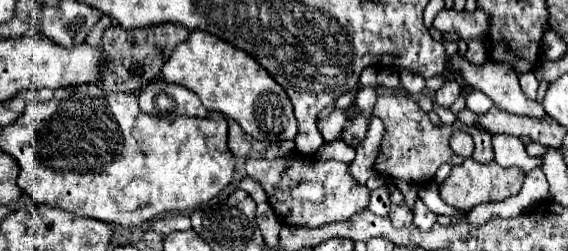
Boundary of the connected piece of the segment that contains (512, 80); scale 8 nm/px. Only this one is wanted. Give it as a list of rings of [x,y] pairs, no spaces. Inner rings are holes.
[[[456,54],[452,58],[452,68],[460,70],[464,80],[474,88],[488,94],[498,108],[504,108],[512,114],[532,116],[532,118],[544,118],[546,112],[542,104],[530,102],[526,94],[520,90],[518,74],[510,64],[498,64],[498,62],[486,62],[482,66],[474,66],[460,58]]]

